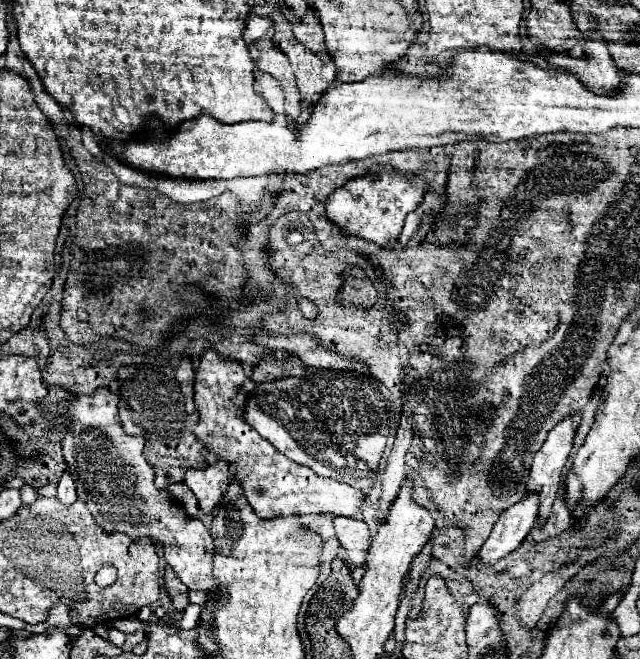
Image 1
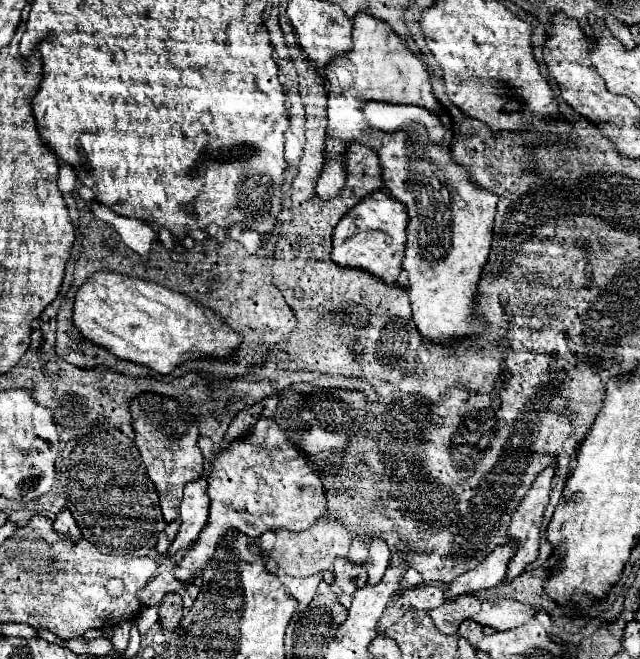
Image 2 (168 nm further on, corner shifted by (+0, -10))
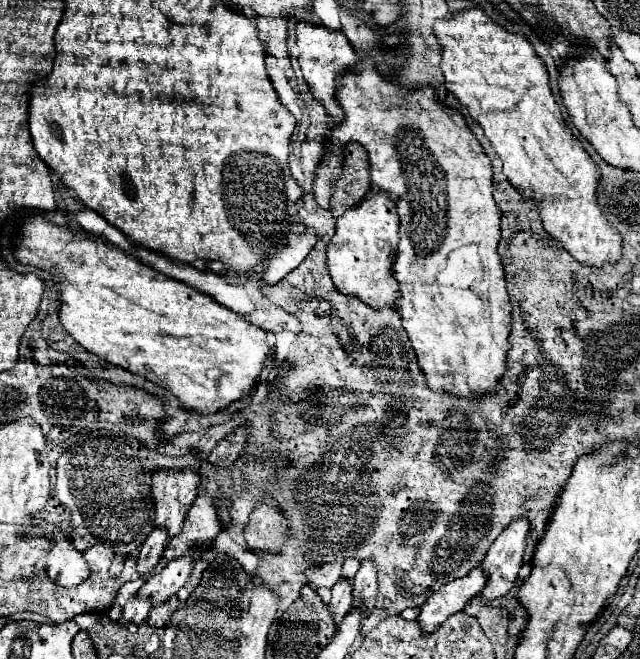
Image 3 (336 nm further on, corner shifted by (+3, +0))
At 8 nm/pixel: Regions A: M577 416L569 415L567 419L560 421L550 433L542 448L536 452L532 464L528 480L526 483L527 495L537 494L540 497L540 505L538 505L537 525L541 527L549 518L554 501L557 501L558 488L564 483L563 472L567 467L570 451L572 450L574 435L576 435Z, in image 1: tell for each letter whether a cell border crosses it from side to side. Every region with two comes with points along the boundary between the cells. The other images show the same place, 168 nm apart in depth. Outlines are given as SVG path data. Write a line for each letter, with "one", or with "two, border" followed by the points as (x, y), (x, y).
A: one

